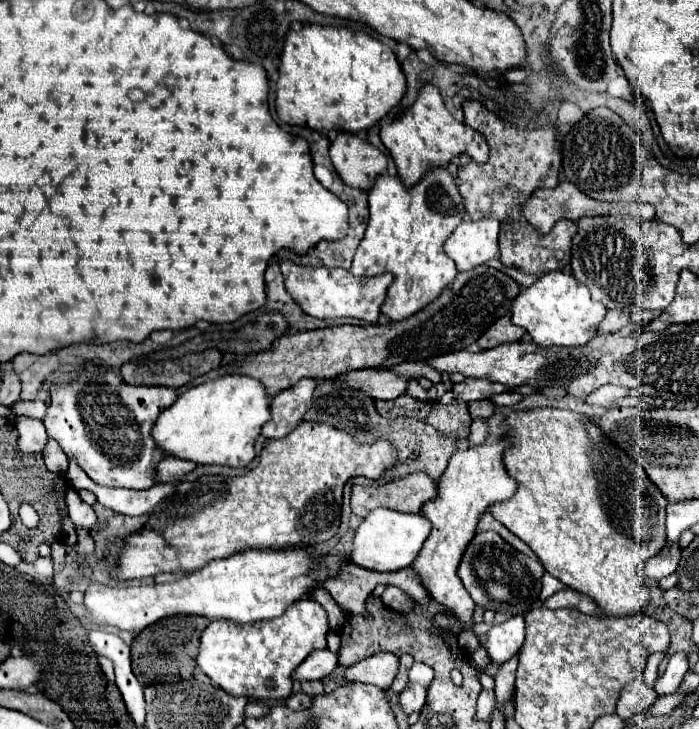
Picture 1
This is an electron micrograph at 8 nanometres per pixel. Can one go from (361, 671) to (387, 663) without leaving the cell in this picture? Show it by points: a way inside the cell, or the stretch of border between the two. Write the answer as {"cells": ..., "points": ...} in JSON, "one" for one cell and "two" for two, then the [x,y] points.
{"cells":"one","points":[[374,670]]}

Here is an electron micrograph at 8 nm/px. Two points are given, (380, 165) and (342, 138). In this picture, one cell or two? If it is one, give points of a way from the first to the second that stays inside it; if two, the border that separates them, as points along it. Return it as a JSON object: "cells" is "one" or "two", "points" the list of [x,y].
{"cells":"one","points":[[352,159],[341,141]]}

